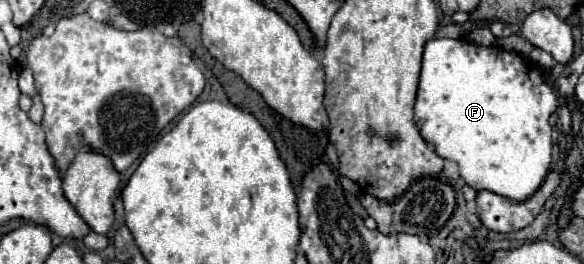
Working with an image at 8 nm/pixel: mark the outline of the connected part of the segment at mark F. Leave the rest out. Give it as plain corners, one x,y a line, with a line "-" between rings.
432,38
424,44
414,122
438,156
458,164
460,176
474,190
490,190
516,202
530,198
540,188
552,164
552,126
548,118
556,108
558,98
544,72
516,52
454,38

